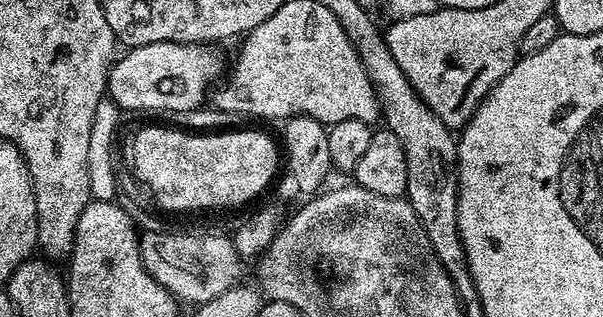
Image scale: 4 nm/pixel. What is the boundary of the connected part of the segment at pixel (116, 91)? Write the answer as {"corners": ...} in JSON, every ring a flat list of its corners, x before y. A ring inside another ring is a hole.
{"corners":[[157,42,131,46,126,55,115,61,108,83,109,97,123,111,175,110,186,114,205,100,206,88,220,70,218,54,213,45,197,42]]}

